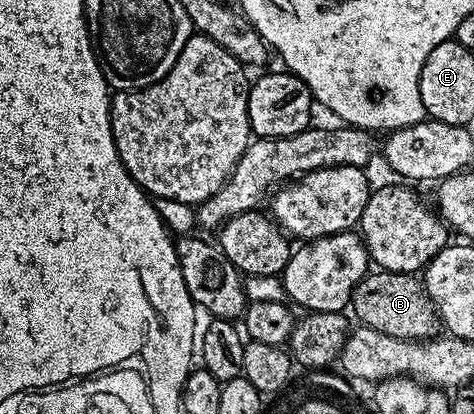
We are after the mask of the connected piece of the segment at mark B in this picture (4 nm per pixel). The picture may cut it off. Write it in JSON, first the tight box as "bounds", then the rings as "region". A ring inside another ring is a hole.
{"bounds":[350,269,442,340],"region":[[[382,269],[369,272],[352,293],[350,310],[354,318],[356,313],[355,321],[359,325],[392,337],[429,340],[436,338],[442,330],[440,313],[416,274],[391,274],[389,270]]]}

